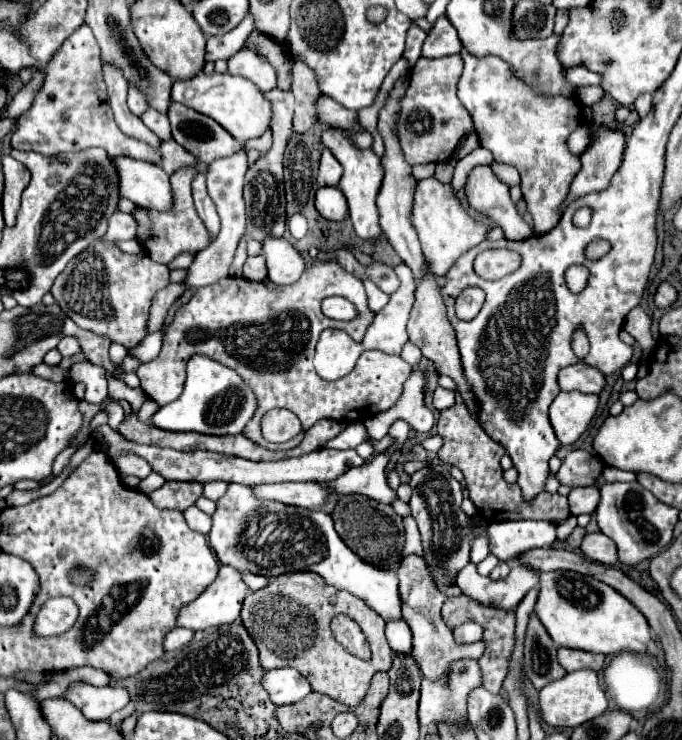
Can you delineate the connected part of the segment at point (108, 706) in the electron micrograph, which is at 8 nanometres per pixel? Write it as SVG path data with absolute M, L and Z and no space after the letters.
M74 684L66 696L76 708L82 710L82 714L92 722L108 720L112 712L124 708L128 704L128 692L124 688L114 686L88 686L88 684Z

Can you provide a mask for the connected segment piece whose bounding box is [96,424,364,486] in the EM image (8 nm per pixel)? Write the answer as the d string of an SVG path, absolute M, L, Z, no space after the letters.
M108 424L98 426L96 432L102 434L102 438L104 438L102 450L110 458L116 458L120 454L120 450L132 450L134 454L146 458L148 464L152 466L152 470L158 472L164 480L184 480L184 482L200 482L200 484L204 484L208 480L226 480L226 482L238 482L238 484L246 484L246 486L276 484L276 482L308 482L308 480L328 482L328 480L342 476L350 468L364 464L364 460L356 454L356 450L322 448L322 450L316 450L316 452L310 452L310 454L304 454L298 458L282 458L282 460L272 460L272 462L252 462L252 460L244 460L244 458L236 458L236 456L224 456L224 454L216 454L216 452L206 452L206 450L178 452L172 448L134 444L134 442L122 440L120 434L114 432Z

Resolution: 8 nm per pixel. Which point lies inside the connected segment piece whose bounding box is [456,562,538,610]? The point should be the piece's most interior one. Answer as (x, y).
(506, 594)

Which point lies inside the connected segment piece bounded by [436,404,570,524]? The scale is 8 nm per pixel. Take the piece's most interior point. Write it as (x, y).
(466, 446)

